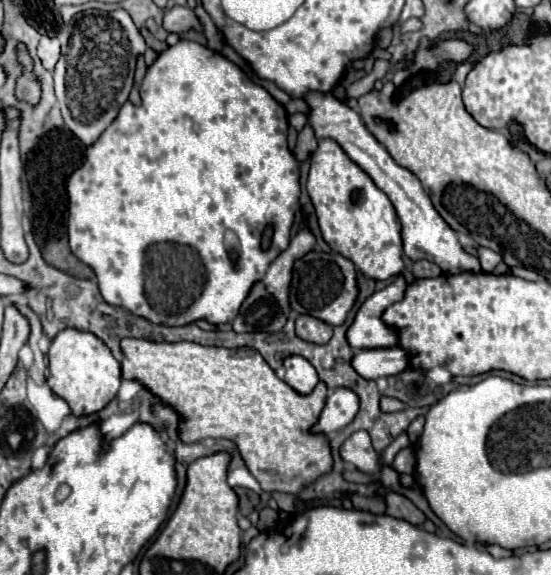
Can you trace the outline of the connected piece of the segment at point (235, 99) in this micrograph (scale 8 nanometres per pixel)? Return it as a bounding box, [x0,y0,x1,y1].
[66,40,300,326]

